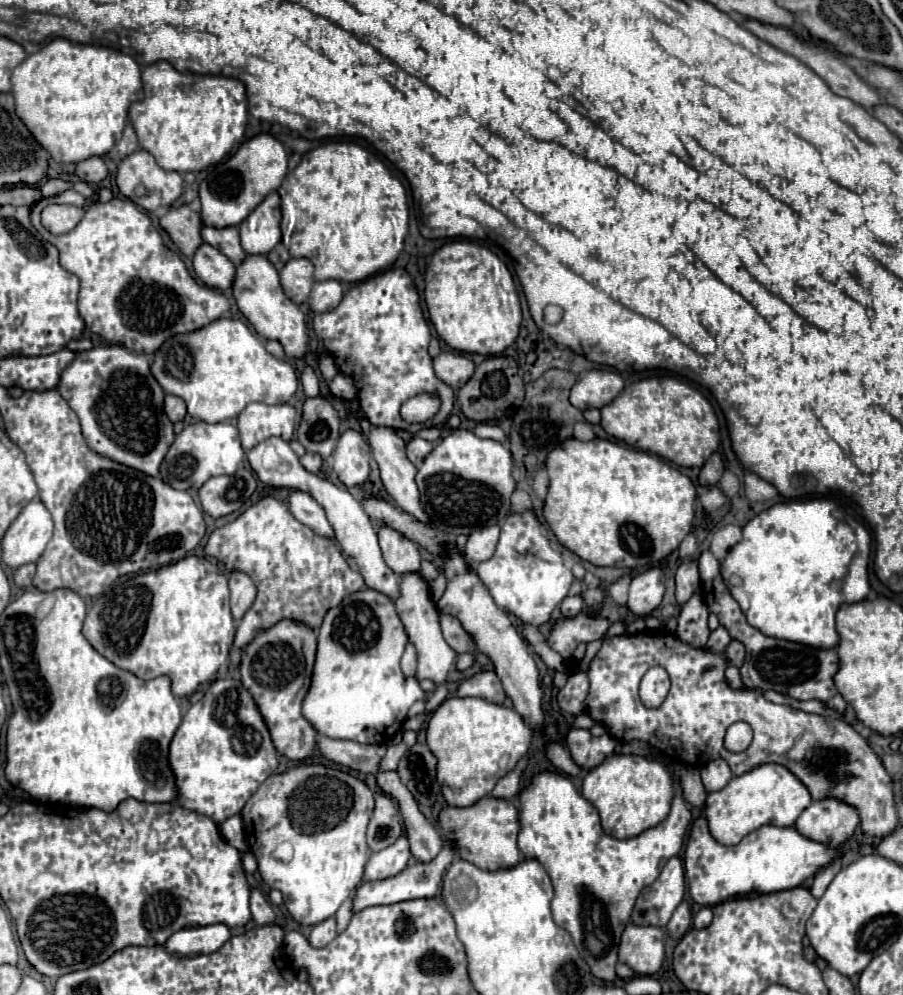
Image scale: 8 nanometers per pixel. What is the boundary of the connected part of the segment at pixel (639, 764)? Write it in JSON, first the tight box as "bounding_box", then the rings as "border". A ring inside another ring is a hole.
{"bounding_box":[583,754,673,838],"border":[[[613,754],[583,778],[583,796],[597,808],[601,826],[607,834],[615,838],[631,838],[659,824],[669,814],[673,800],[673,774],[655,760]]]}

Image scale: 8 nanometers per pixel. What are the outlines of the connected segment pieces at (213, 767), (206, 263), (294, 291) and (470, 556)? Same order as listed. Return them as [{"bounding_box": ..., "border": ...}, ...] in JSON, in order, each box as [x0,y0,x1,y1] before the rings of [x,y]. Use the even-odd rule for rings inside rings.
[{"bounding_box":[169,678,279,824],"border":[[[239,678],[215,680],[205,696],[189,708],[183,716],[179,730],[175,732],[169,746],[169,764],[175,772],[179,786],[179,804],[187,810],[205,814],[221,824],[225,818],[239,814],[249,796],[277,770],[279,756],[271,742],[267,724],[251,696],[251,692],[241,684]]]},{"bounding_box":[193,242,235,290],"border":[[[203,242],[193,254],[193,270],[207,286],[227,290],[233,282],[235,264],[227,256],[221,256],[217,248]]]},{"bounding_box":[279,258,313,304],"border":[[[291,258],[289,264],[279,272],[281,286],[289,300],[295,304],[303,304],[313,288],[313,264],[307,258]]]},{"bounding_box":[463,526,499,564],"border":[[[499,526],[479,528],[467,540],[467,546],[463,550],[465,552],[465,558],[471,564],[479,564],[479,562],[489,560],[493,556],[493,552],[495,552],[497,540],[499,540]]]}]

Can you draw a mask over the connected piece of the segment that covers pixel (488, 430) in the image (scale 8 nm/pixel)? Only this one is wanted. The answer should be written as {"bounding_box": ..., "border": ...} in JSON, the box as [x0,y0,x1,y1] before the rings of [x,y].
{"bounding_box":[475,424,509,444],"border":[[[477,424],[475,426],[475,434],[481,436],[481,438],[491,438],[491,440],[509,444],[509,436],[499,426],[493,426],[493,424]]]}

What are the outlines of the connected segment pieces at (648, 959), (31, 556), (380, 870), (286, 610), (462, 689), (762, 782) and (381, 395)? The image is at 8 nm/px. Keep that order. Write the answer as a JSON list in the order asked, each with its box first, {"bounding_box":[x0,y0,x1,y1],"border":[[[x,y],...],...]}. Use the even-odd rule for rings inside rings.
[{"bounding_box":[619,924,665,974],"border":[[[629,924],[621,936],[619,962],[631,966],[637,974],[655,974],[665,956],[665,932],[655,926]]]},{"bounding_box":[1,500,53,570],"border":[[[31,500],[13,520],[13,524],[9,526],[1,540],[5,564],[17,570],[23,564],[37,562],[51,536],[53,536],[51,512],[39,500]]]},{"bounding_box":[363,836,411,880],"border":[[[401,836],[395,844],[389,848],[371,854],[367,866],[365,866],[365,876],[363,880],[381,880],[381,878],[391,878],[399,874],[411,858],[409,852],[409,842],[405,836]]]},{"bounding_box":[205,498,365,670],"border":[[[263,498],[245,510],[235,522],[217,528],[205,546],[207,556],[217,558],[227,570],[243,570],[257,582],[257,600],[237,624],[237,636],[229,654],[229,668],[237,670],[243,648],[257,632],[269,630],[279,620],[289,618],[317,630],[329,608],[365,586],[337,548],[325,536],[317,536],[287,510],[285,502]]]},{"bounding_box":[457,670,507,704],"border":[[[481,670],[481,672],[473,674],[471,678],[463,680],[457,688],[457,696],[461,696],[461,698],[479,696],[493,704],[505,704],[505,700],[507,700],[505,690],[501,688],[501,680],[495,674],[495,670]]]},{"bounding_box":[705,764,811,844],"border":[[[761,764],[741,776],[735,776],[729,780],[729,784],[723,790],[709,792],[705,802],[705,818],[709,822],[711,836],[725,844],[739,844],[743,836],[747,836],[751,830],[773,824],[773,826],[793,826],[799,814],[811,804],[811,794],[789,772],[789,768],[781,768],[781,764]]]},{"bounding_box":[313,268,455,432],"border":[[[389,268],[379,272],[377,276],[371,276],[369,280],[363,280],[361,284],[355,284],[341,300],[341,304],[333,310],[333,312],[325,312],[325,314],[315,314],[313,318],[313,330],[315,334],[323,340],[325,350],[333,356],[337,368],[345,374],[353,378],[359,398],[359,404],[367,416],[367,420],[375,426],[391,426],[391,428],[399,428],[399,430],[407,430],[407,432],[419,432],[423,428],[429,426],[439,426],[443,424],[453,410],[453,402],[455,402],[455,394],[453,390],[443,384],[435,372],[433,372],[433,360],[427,352],[429,340],[431,340],[431,330],[429,324],[423,316],[421,304],[419,304],[419,292],[415,288],[413,278],[409,276],[409,272],[405,268]],[[421,392],[437,392],[441,398],[441,410],[439,416],[435,416],[433,420],[425,422],[425,424],[407,424],[401,414],[399,408],[401,404],[411,398],[417,396]]]}]

